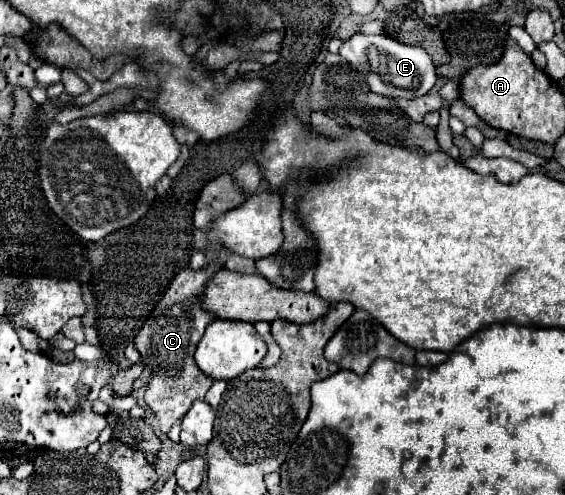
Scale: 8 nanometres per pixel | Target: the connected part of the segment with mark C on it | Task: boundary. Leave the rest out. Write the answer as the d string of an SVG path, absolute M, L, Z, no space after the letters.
M210 264L206 270L182 270L172 280L168 292L134 338L136 350L142 356L142 364L152 370L144 400L156 416L158 428L164 434L168 434L170 428L184 418L194 400L204 400L204 394L212 386L212 378L204 376L204 372L200 372L200 368L196 366L194 350L206 330L206 324L214 320L214 314L200 308L198 292L204 288L208 278L212 278L214 272L220 268L220 264Z

